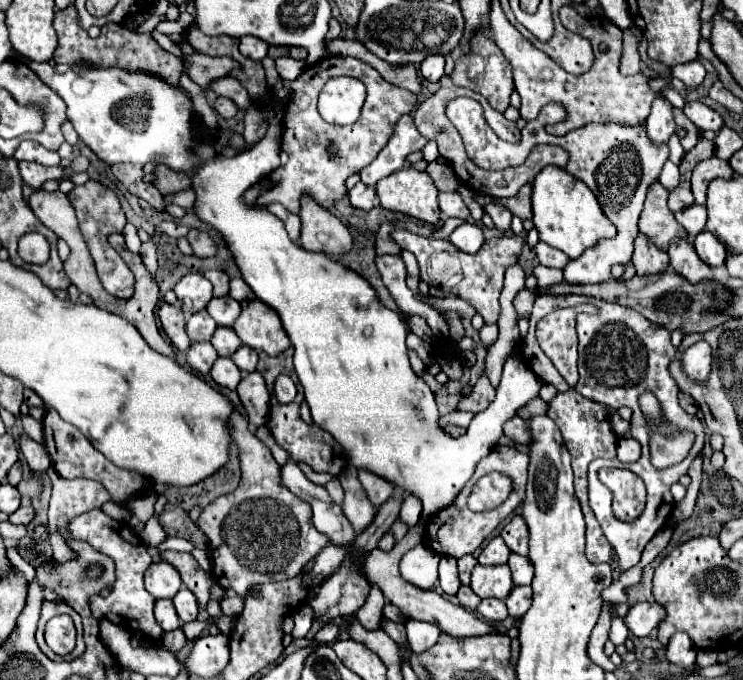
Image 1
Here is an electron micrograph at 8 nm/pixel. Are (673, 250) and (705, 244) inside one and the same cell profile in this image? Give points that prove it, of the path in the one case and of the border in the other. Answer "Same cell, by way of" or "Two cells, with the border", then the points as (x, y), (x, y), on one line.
Two cells, with the border (692, 239), (694, 247), (696, 248), (696, 253), (698, 253), (700, 259), (702, 259), (704, 263), (707, 263), (712, 268)

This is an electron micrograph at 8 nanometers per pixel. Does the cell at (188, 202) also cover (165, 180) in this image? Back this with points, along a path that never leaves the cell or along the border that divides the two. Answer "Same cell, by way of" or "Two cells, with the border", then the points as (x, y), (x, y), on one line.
Two cells, with the border (163, 196), (166, 196), (167, 194), (176, 194), (182, 190), (186, 190), (191, 187)

